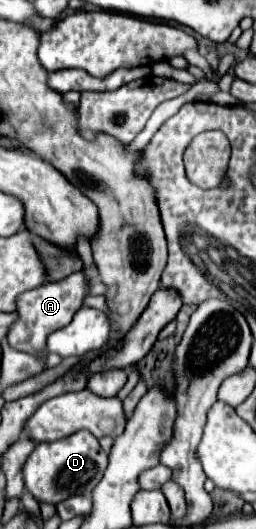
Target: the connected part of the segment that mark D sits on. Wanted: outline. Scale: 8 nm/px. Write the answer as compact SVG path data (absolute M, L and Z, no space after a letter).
M78 431L76 435L56 443L38 443L24 465L24 483L38 501L56 505L72 495L90 495L102 479L106 465L108 455L102 451L98 439L90 431Z

